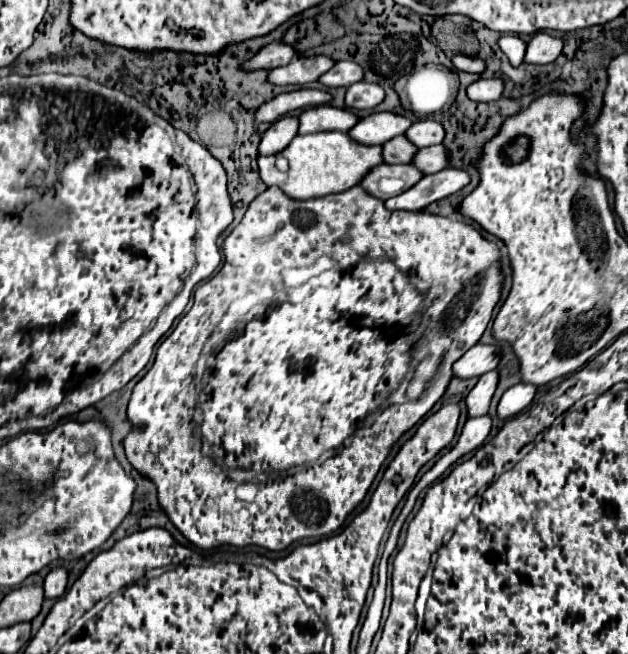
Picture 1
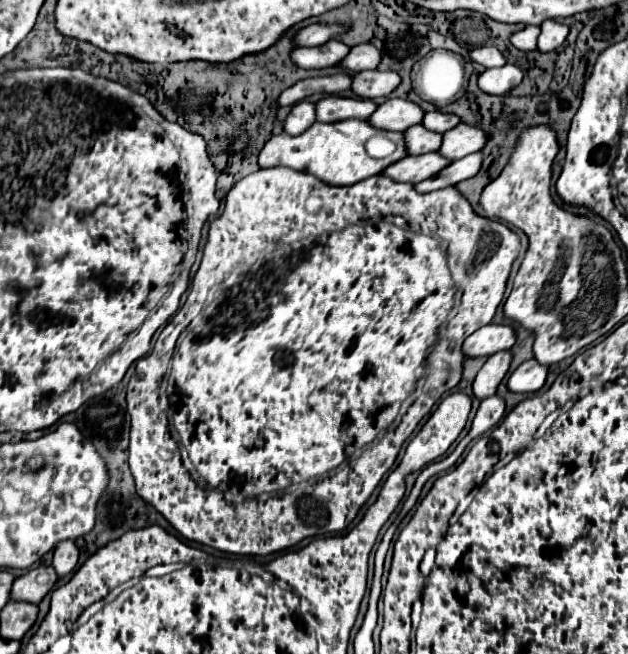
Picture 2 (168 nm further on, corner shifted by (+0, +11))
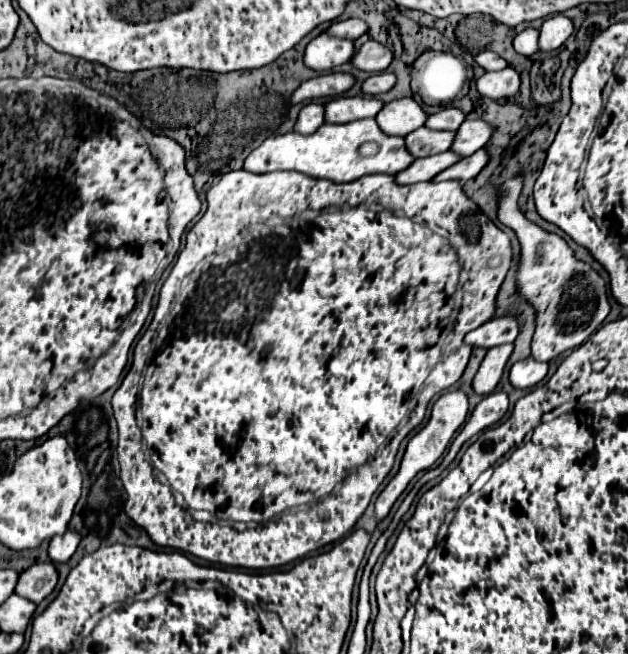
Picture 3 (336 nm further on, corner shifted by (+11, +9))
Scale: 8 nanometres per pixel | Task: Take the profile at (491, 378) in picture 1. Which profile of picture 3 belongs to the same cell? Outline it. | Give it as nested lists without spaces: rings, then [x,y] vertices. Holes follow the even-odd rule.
[[[514,343],[496,345],[496,347],[488,349],[488,353],[474,377],[474,383],[472,383],[472,387],[478,395],[488,395],[494,391],[494,387],[502,379],[502,373],[504,373],[504,367],[508,363],[512,349],[514,349]]]

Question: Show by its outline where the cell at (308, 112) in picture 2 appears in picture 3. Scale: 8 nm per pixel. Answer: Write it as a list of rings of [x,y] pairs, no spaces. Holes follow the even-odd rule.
[[[308,103],[298,115],[294,131],[308,135],[308,133],[314,133],[320,125],[324,125],[324,105]]]

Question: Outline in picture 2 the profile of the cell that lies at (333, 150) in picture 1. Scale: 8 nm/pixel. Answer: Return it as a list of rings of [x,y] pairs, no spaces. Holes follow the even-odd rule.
[[[347,119],[347,121],[337,121],[337,123],[313,123],[307,129],[307,133],[301,133],[297,137],[291,137],[287,133],[273,135],[259,153],[259,167],[263,169],[265,167],[289,167],[295,171],[311,173],[329,185],[353,185],[371,175],[379,175],[379,171],[403,159],[405,155],[407,151],[403,149],[403,133],[391,133],[391,131],[387,133],[387,131],[371,127],[367,121]],[[375,135],[383,135],[397,145],[393,155],[383,157],[383,159],[375,159],[367,155],[365,143]]]

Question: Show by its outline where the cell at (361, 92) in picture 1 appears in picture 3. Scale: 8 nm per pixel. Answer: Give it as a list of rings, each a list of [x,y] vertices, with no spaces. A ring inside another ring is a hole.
[[[384,71],[384,73],[378,73],[378,75],[368,77],[364,81],[364,85],[362,85],[362,91],[366,95],[380,95],[380,93],[390,91],[394,85],[396,85],[396,75]]]

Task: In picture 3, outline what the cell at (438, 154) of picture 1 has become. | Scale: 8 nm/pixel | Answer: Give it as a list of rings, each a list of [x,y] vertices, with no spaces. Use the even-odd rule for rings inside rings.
[[[482,119],[464,121],[458,129],[456,143],[452,145],[452,151],[456,151],[462,157],[468,157],[468,155],[476,153],[478,149],[482,149],[490,141],[492,133],[494,133],[494,127]]]

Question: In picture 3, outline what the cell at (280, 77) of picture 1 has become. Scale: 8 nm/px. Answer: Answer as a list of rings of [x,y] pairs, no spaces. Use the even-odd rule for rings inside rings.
[[[318,35],[312,39],[304,53],[304,63],[314,71],[328,71],[332,67],[344,65],[356,53],[352,39],[340,39],[334,35]]]

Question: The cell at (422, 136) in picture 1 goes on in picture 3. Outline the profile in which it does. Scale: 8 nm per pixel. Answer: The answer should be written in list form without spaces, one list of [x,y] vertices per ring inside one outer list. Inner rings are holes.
[[[446,107],[442,111],[438,111],[436,115],[428,117],[428,127],[430,129],[448,129],[448,131],[458,131],[458,127],[464,123],[466,115],[456,109],[456,107]]]

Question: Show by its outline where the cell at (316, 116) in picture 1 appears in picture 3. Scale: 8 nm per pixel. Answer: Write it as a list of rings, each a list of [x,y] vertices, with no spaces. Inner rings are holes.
[[[338,97],[326,103],[326,123],[350,123],[376,117],[384,103],[376,97]]]

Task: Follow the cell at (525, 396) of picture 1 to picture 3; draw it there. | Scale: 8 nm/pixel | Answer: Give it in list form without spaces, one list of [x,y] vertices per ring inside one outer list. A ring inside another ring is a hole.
[[[526,357],[510,369],[510,383],[518,389],[534,387],[546,377],[546,373],[548,373],[548,363],[536,361],[534,357]]]

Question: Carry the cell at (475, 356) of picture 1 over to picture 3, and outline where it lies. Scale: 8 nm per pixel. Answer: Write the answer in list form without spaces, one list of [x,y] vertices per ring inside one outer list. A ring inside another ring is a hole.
[[[508,315],[508,317],[490,319],[488,323],[470,331],[466,335],[466,343],[474,345],[474,347],[490,349],[490,347],[496,347],[502,343],[512,343],[516,339],[516,335],[518,335],[518,321],[516,321],[516,317]]]

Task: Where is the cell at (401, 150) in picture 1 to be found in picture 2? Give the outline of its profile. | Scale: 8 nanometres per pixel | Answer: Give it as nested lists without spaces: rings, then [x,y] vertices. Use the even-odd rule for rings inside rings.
[[[413,125],[403,133],[403,139],[409,155],[421,155],[421,153],[437,151],[441,135],[423,129],[423,125]]]

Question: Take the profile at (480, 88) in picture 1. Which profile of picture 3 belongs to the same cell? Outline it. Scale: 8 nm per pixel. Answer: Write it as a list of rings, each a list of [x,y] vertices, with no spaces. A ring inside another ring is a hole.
[[[506,67],[504,71],[484,73],[476,81],[476,89],[480,91],[480,95],[490,97],[490,99],[508,99],[518,93],[520,77],[512,67]]]

